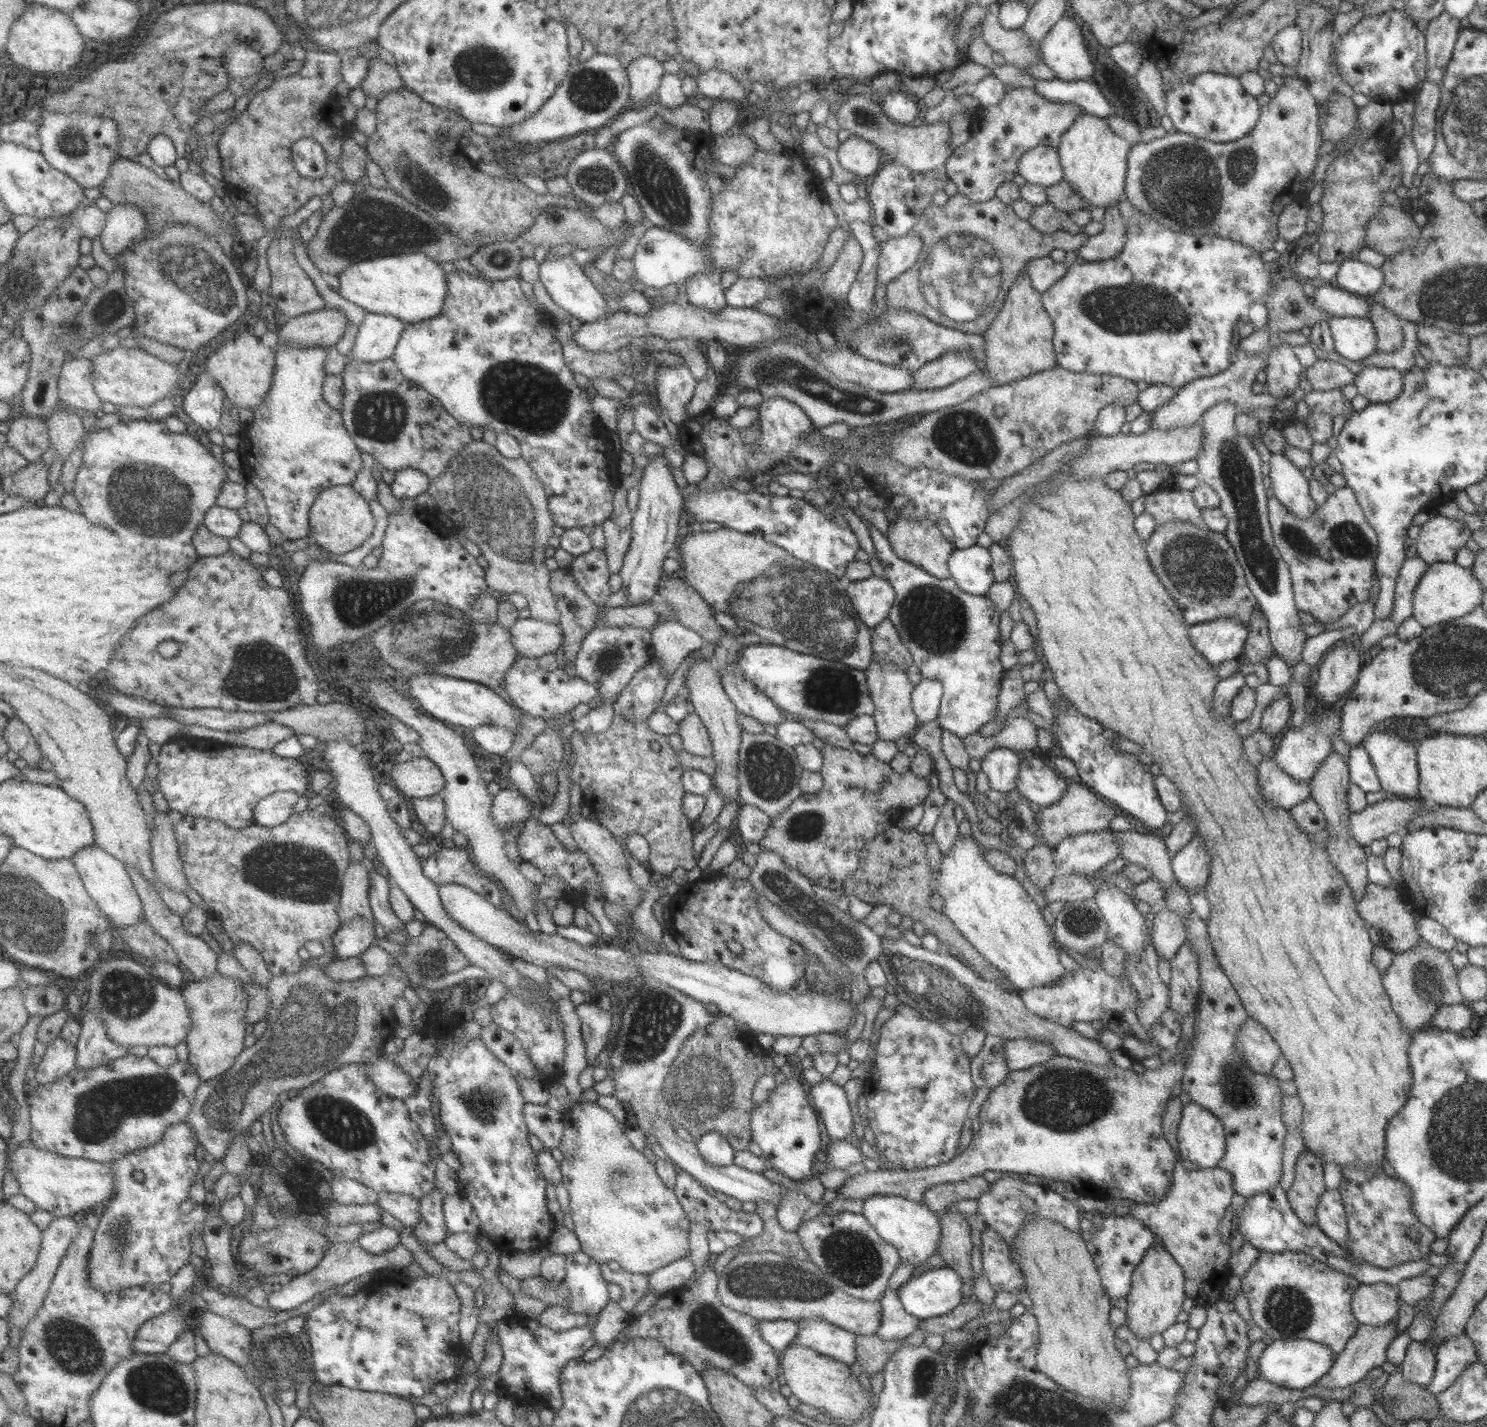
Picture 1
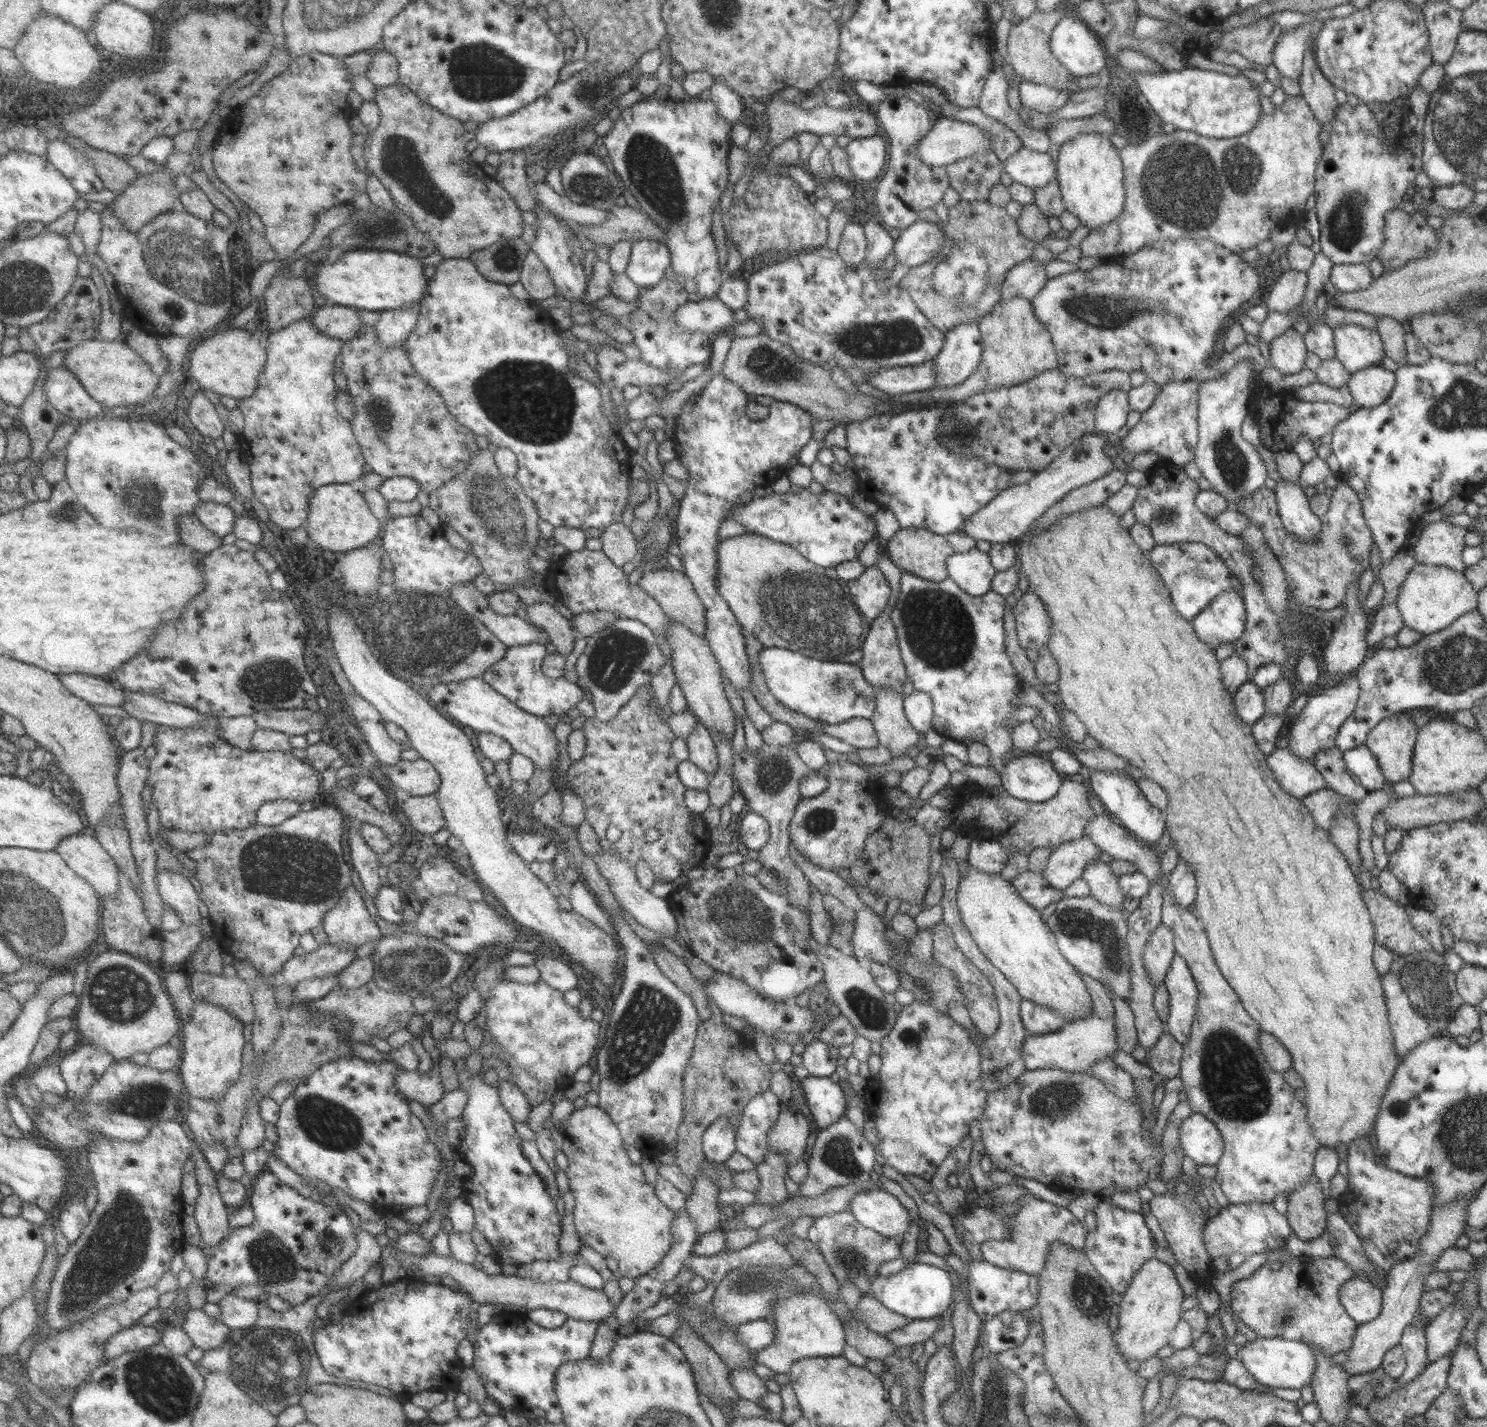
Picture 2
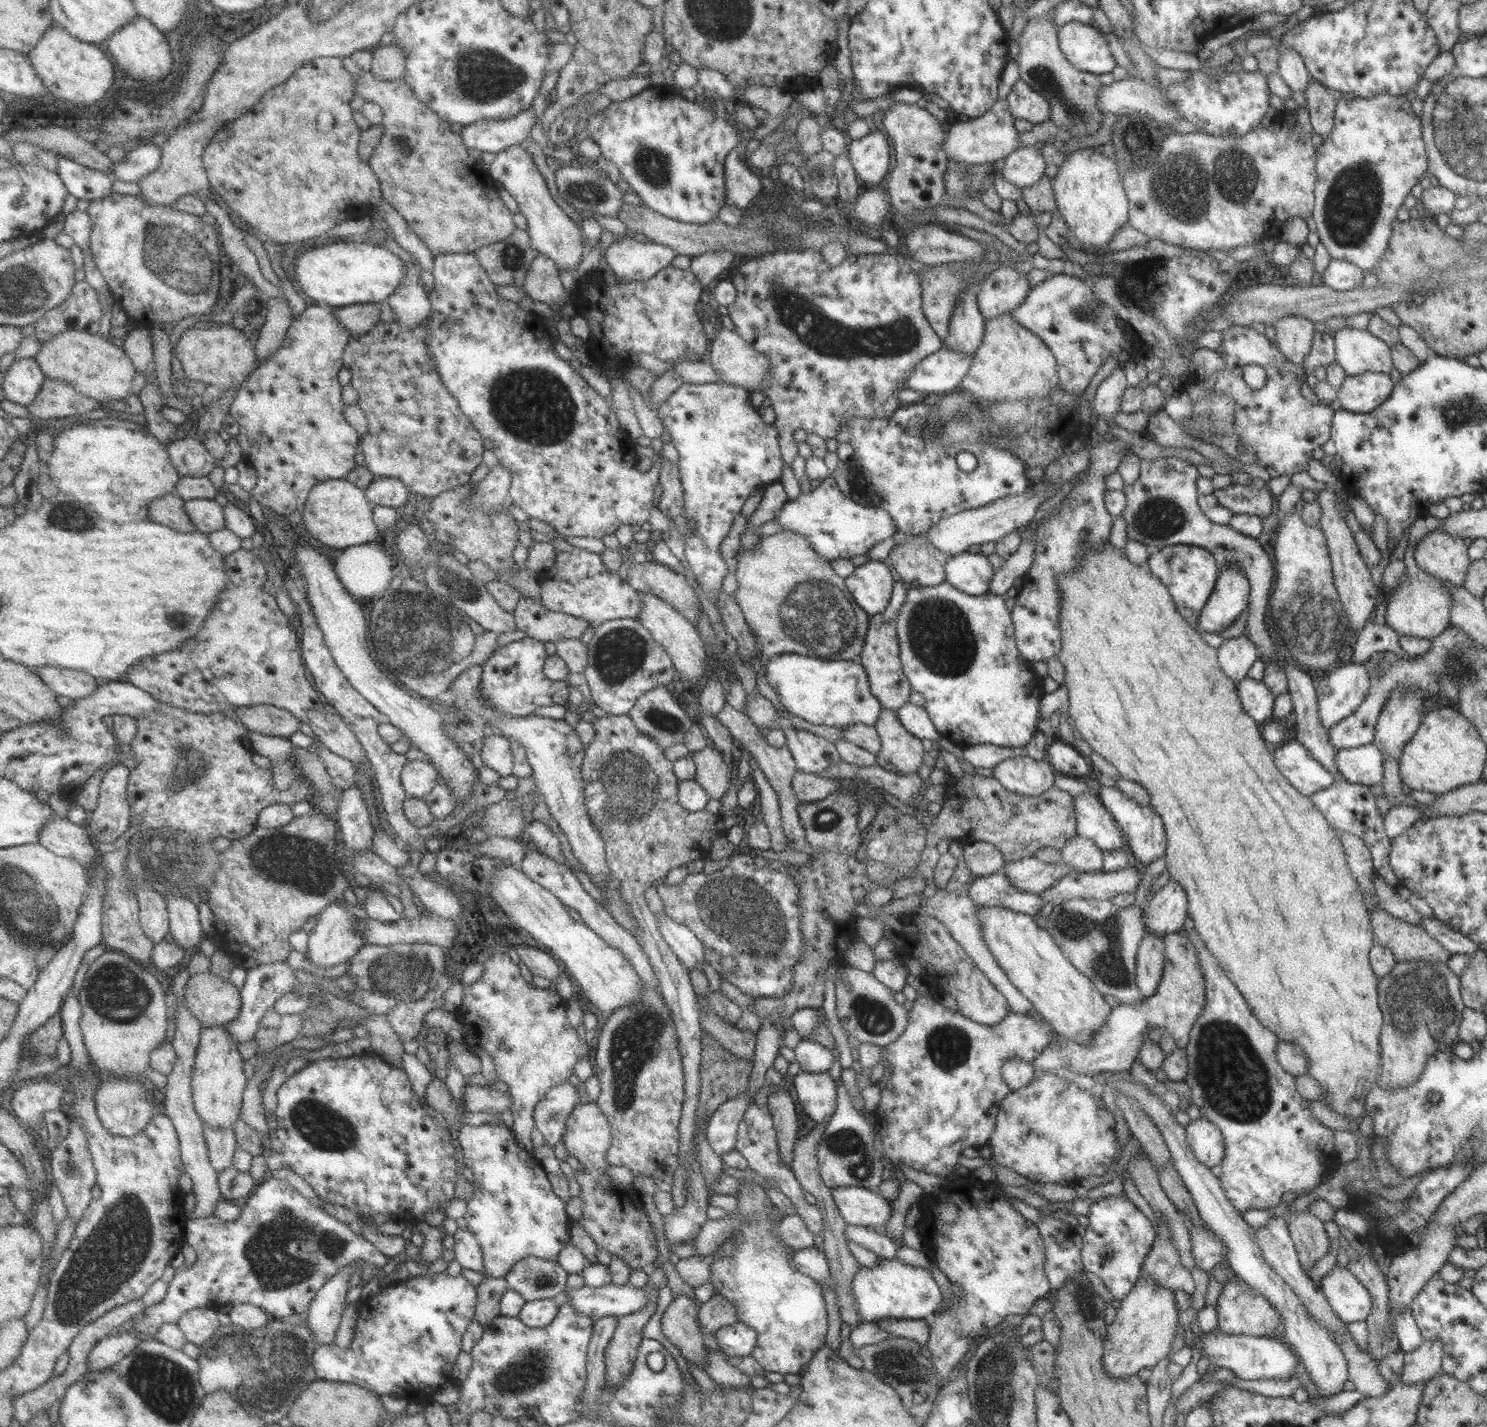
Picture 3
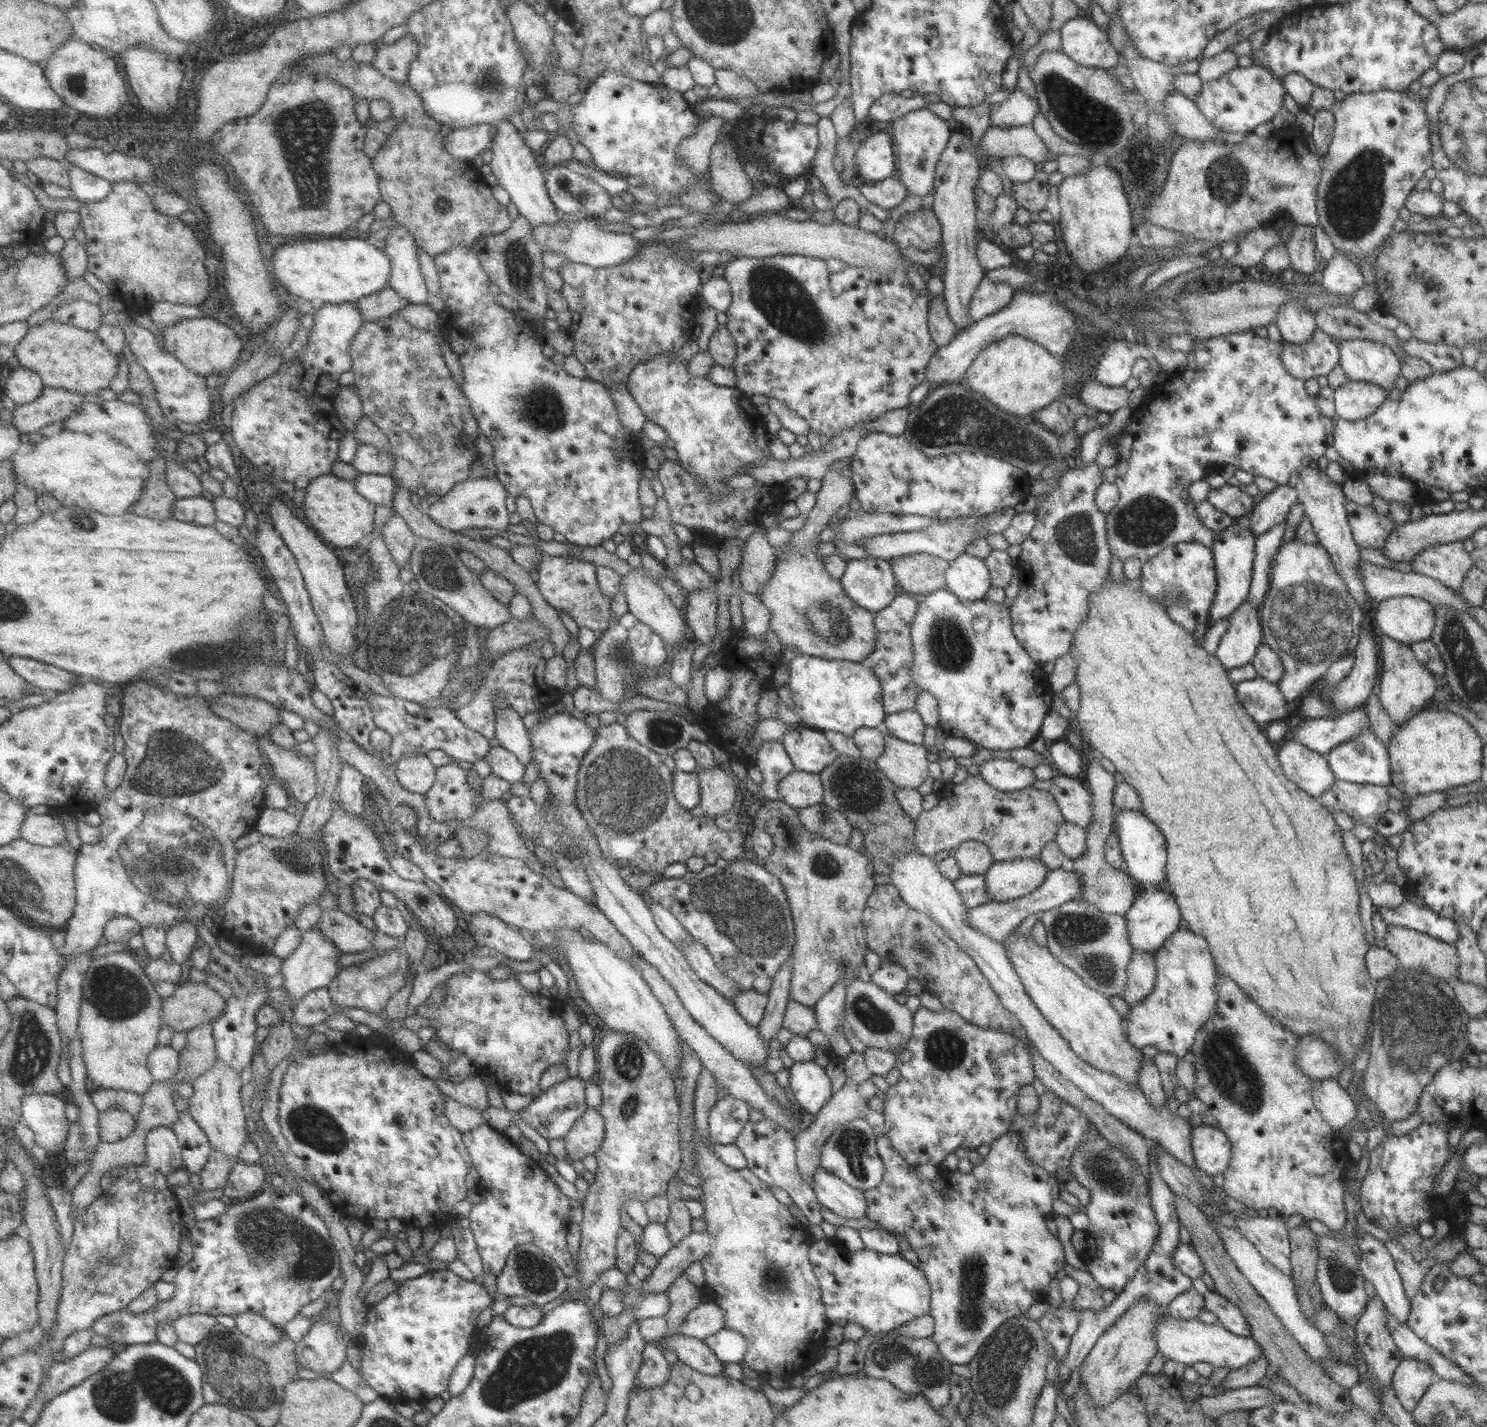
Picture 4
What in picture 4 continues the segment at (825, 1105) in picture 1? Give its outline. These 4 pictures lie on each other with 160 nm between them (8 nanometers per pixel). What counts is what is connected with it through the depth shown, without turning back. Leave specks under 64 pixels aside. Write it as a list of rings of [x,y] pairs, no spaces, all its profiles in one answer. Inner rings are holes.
[[[813,1061],[794,1062],[788,1068],[788,1085],[797,1109],[813,1115],[834,1090],[825,1069]]]

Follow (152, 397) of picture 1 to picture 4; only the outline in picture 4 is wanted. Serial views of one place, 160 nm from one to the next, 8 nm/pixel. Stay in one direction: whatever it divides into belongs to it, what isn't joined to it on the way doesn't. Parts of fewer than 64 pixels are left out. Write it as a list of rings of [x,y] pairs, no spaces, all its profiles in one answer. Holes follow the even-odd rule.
[[[49,320],[41,326],[30,326],[26,338],[16,350],[19,366],[37,371],[46,386],[78,393],[95,393],[101,388],[111,388],[119,372],[119,360],[101,341],[95,331]]]

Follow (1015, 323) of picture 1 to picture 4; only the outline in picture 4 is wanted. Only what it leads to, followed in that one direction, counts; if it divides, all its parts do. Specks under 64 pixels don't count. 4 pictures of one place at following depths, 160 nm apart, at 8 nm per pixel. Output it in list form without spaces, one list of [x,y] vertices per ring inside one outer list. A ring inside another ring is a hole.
[[[1009,335],[991,342],[977,354],[977,357],[965,371],[962,383],[971,390],[978,392],[1003,412],[1030,419],[1033,418],[1033,414],[1037,413],[1037,410],[1045,408],[1063,394],[1066,384],[1063,368],[1060,360],[1046,352],[1037,343],[1030,342],[1019,335]]]

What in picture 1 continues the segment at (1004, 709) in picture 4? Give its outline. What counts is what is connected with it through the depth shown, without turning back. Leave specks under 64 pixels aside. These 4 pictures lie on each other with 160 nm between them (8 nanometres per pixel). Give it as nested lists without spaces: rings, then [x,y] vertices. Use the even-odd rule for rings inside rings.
[[[867,522],[867,528],[876,550],[875,558],[885,580],[894,590],[894,601],[887,615],[887,620],[896,628],[900,641],[909,651],[912,665],[917,666],[922,678],[934,678],[941,683],[942,695],[936,716],[937,724],[957,738],[965,738],[976,732],[977,728],[998,716],[998,692],[1004,669],[999,663],[1001,637],[997,629],[1000,612],[996,604],[987,596],[967,594],[956,587],[951,578],[935,578],[931,574],[901,561],[895,556],[887,538],[872,524]],[[997,747],[992,748],[985,757],[980,761],[980,768],[983,774],[987,776],[990,790],[1000,793],[1009,793],[1014,791],[1015,782],[1017,782],[1017,772],[1019,772],[1019,760],[1022,757],[1016,751],[1009,748]]]

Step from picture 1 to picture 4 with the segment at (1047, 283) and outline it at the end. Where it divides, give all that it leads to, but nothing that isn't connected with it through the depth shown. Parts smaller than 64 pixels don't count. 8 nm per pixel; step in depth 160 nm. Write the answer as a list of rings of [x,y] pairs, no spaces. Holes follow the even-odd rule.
[[[984,277],[969,299],[969,318],[979,321],[988,317],[1005,306],[1015,292],[1007,283],[993,282]]]

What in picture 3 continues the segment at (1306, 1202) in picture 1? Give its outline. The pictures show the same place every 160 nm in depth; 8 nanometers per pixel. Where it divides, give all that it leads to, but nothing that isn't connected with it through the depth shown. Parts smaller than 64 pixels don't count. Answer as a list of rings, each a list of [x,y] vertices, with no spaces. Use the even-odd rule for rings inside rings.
[[[1306,1208],[1290,1216],[1286,1223],[1299,1265],[1303,1271],[1307,1271],[1330,1249],[1330,1239],[1323,1229],[1323,1222]]]

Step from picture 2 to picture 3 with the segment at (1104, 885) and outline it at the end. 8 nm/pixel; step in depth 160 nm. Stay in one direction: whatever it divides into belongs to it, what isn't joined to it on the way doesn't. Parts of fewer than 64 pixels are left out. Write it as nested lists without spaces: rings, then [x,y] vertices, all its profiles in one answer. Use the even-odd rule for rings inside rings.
[[[1075,835],[1069,838],[1059,851],[1060,860],[1071,869],[1086,873],[1101,871],[1102,850],[1097,848],[1091,840]]]

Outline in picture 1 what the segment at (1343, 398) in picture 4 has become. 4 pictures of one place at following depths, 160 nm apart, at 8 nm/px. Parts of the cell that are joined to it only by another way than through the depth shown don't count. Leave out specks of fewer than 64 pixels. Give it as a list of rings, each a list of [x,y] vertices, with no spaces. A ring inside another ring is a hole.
[[[1365,366],[1353,379],[1357,394],[1364,396],[1369,403],[1386,403],[1393,400],[1402,389],[1402,373],[1389,367]]]

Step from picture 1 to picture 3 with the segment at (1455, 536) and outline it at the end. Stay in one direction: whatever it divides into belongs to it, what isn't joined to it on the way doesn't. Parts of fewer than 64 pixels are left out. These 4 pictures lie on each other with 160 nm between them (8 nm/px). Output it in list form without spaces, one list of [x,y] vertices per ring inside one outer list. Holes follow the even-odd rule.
[[[1440,530],[1425,534],[1414,548],[1415,565],[1435,578],[1462,585],[1470,561],[1462,538],[1451,538]]]

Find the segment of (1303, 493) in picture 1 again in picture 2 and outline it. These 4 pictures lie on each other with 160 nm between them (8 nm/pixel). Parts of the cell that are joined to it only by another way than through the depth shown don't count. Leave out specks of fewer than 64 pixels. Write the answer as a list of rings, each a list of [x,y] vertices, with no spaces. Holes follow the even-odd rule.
[[[1280,477],[1275,482],[1277,514],[1285,532],[1292,534],[1296,540],[1316,538],[1322,519],[1309,510],[1302,488],[1298,483],[1287,482]]]

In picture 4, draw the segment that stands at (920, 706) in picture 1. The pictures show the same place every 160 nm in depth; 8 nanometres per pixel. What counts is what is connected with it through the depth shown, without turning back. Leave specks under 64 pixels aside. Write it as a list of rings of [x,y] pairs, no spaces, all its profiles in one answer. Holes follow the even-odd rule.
[[[902,710],[893,714],[887,714],[881,722],[881,729],[886,729],[888,734],[897,740],[902,740],[909,744],[919,746],[923,744],[923,729],[924,722],[921,720],[919,713],[916,710]]]

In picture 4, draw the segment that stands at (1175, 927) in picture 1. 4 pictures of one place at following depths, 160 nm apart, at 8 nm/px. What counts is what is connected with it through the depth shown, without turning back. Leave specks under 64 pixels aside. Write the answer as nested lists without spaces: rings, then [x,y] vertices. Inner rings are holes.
[[[1155,951],[1131,953],[1124,987],[1116,994],[1128,1007],[1141,1002],[1153,990],[1156,975],[1154,954]]]

